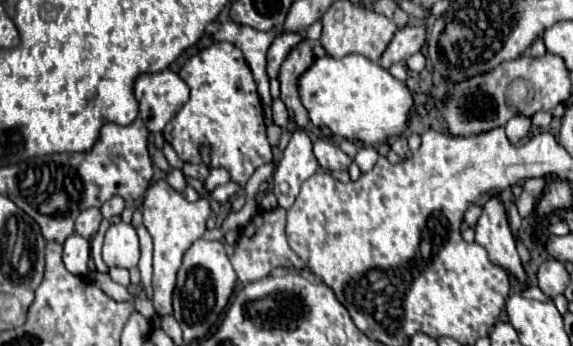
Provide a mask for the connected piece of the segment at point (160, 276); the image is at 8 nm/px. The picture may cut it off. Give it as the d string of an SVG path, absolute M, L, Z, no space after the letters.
M164 179L154 181L144 197L142 203L142 215L144 215L144 225L148 233L154 239L154 279L152 279L152 289L154 289L154 309L158 315L166 317L172 313L172 291L176 285L176 271L182 263L184 251L192 245L192 241L204 237L206 233L206 219L210 215L210 205L208 199L200 197L196 203L190 203L172 189Z

